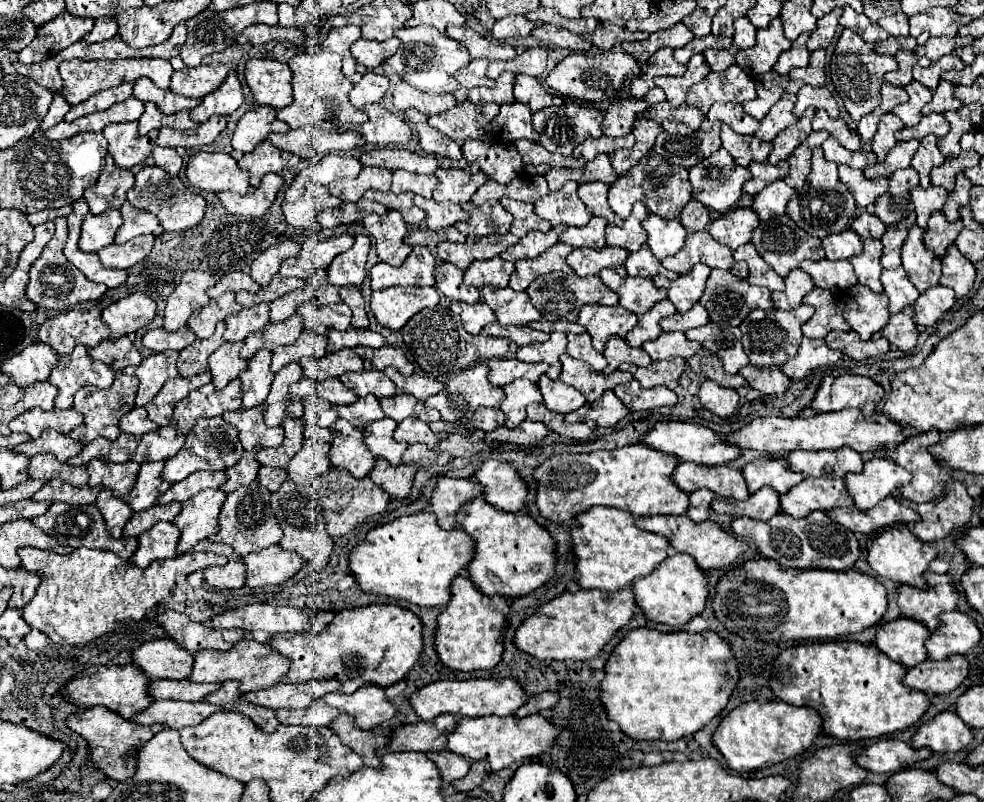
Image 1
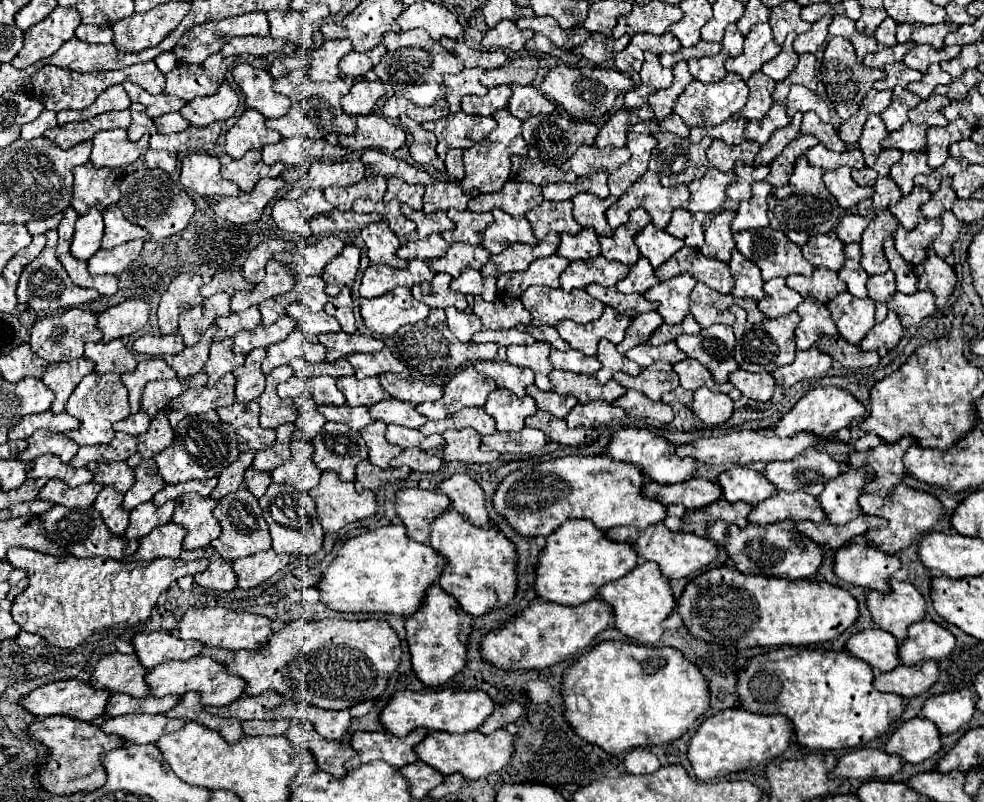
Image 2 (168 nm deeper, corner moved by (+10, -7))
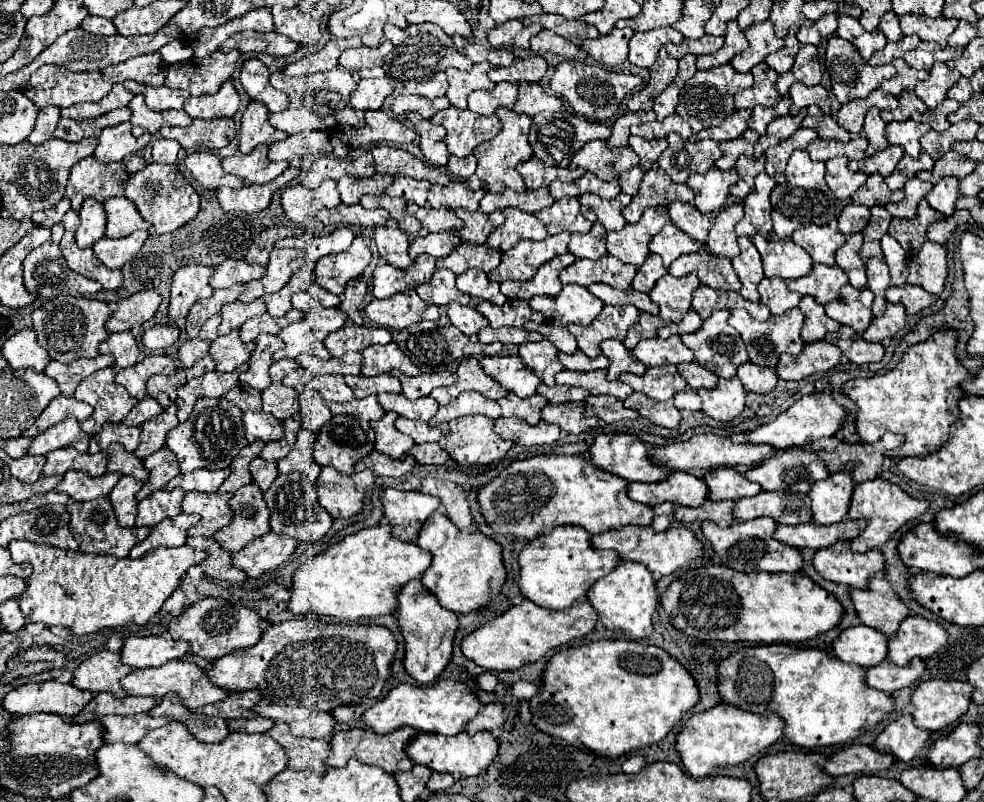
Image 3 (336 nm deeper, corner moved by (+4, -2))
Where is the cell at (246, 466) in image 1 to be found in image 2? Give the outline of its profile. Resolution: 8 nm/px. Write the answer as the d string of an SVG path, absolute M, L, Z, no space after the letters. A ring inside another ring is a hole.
M242 452L240 458L236 462L232 462L218 478L218 486L214 488L214 492L210 494L214 500L224 498L230 492L236 492L240 488L240 484L244 482L244 470L252 464L252 452Z

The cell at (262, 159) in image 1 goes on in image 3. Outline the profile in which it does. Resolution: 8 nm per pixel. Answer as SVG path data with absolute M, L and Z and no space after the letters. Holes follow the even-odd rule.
M258 145L246 155L236 153L232 157L226 157L222 161L222 167L226 173L238 175L246 183L256 183L256 185L270 183L278 177L278 173L274 171L276 163L268 159L268 145Z

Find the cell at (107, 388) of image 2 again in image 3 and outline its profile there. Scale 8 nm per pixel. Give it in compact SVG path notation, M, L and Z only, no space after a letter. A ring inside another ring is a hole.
M106 367L92 375L88 375L74 391L74 397L90 403L94 407L94 413L80 423L80 427L88 435L100 433L100 429L106 423L118 423L122 421L130 409L138 403L132 399L132 395L114 381L114 369Z

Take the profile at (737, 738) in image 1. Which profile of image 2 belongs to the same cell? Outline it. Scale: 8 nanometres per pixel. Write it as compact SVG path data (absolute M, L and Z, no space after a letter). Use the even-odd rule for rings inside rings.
M730 708L706 718L700 724L698 732L688 742L688 760L696 780L708 782L722 778L730 772L748 770L752 766L774 760L780 752L788 748L792 738L794 728L786 716L764 716L750 714L742 708Z

